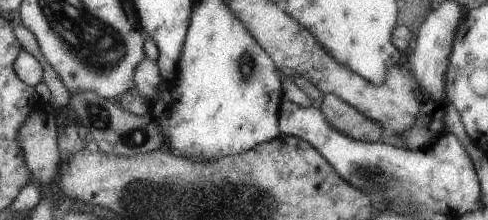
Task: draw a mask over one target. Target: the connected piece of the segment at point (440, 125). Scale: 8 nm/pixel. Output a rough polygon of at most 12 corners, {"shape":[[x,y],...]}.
{"shape":[[446,100],[420,103],[416,121],[399,136],[412,151],[430,146],[445,131]]}

